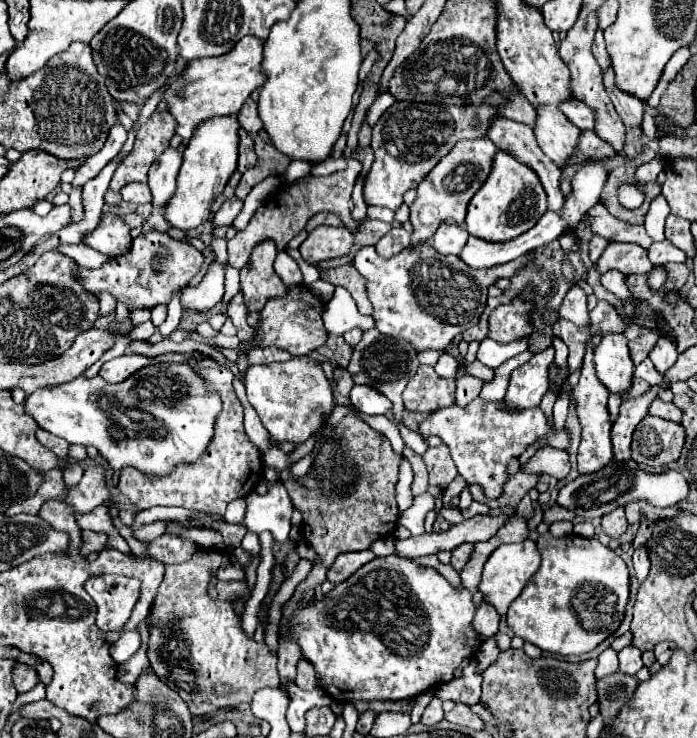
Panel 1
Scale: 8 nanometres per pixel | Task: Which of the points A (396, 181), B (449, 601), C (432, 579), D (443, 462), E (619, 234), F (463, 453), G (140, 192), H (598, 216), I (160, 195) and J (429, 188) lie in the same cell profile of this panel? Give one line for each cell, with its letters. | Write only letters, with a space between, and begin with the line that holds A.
A
B C
D
E H
F
G
I
J

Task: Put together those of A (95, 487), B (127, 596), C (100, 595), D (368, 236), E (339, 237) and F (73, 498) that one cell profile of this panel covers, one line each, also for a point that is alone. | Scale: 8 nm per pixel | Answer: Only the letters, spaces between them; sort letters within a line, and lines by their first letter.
A F
B C
D
E

